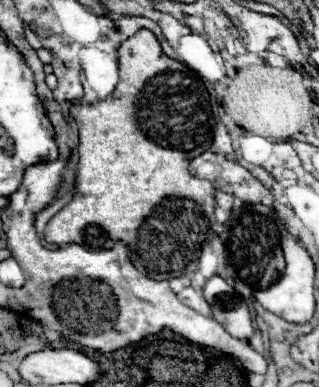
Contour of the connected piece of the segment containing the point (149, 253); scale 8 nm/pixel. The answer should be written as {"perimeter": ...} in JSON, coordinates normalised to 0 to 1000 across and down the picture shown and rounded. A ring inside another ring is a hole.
{"perimeter":[[[433,78],[420,93],[389,103],[370,124],[370,145],[376,145],[376,212],[370,212],[364,233],[351,238],[351,248],[339,248],[332,258],[313,258],[301,269],[226,269],[226,279],[219,279],[219,295],[238,310],[245,336],[251,336],[251,377],[245,377],[251,413],[245,413],[245,444],[238,444],[238,496],[232,496],[226,517],[150,574],[150,584],[138,594],[138,615],[157,630],[238,625],[238,630],[263,636],[270,646],[320,646],[332,636],[332,625],[382,620],[395,636],[408,636],[414,677],[439,703],[451,703],[458,713],[476,713],[483,724],[527,724],[527,718],[571,713],[571,708],[589,708],[589,703],[614,698],[646,605],[665,589],[665,579],[677,574],[677,563],[671,563],[671,501],[665,501],[671,481],[652,465],[608,460],[589,444],[589,419],[602,408],[627,403],[639,388],[652,388],[658,372],[665,372],[658,253],[652,253],[652,238],[646,238],[646,222],[639,222],[633,202],[614,186],[602,186],[596,176],[583,176],[577,165],[527,150],[502,129],[502,109],[489,103],[489,93],[470,78]]]}

